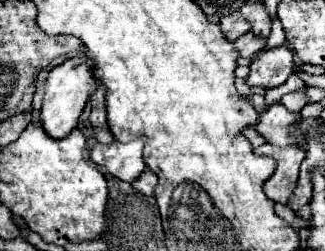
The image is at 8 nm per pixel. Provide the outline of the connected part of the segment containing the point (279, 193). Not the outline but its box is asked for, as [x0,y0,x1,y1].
[254,145,306,203]

